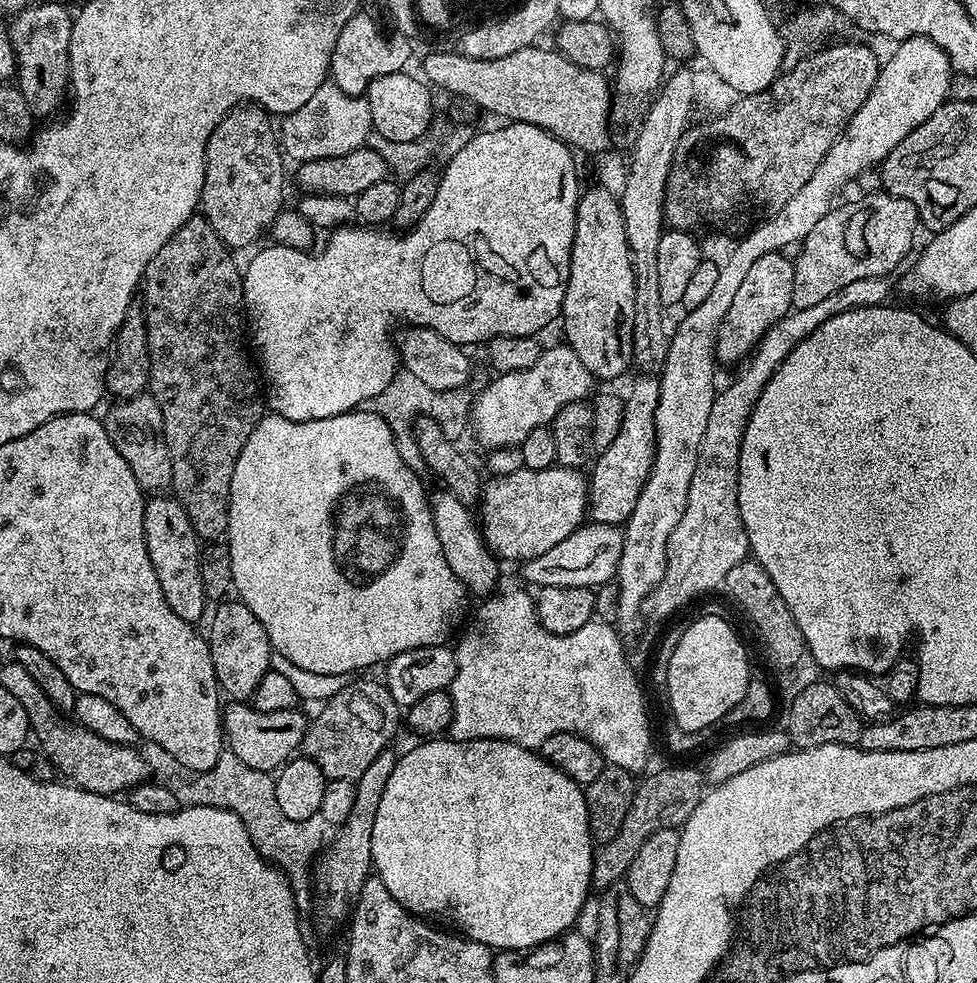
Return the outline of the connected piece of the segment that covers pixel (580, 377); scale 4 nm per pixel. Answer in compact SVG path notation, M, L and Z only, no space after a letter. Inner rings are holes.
M567 346L545 347L534 366L526 370L502 372L493 377L481 390L480 397L477 400L475 397L470 408L472 428L476 431L477 442L484 450L511 444L520 445L530 430L551 425L563 404L585 399L593 391L592 384L594 385L590 370L578 362L574 350Z

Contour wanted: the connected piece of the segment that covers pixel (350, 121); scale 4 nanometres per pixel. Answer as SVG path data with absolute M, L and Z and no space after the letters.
M331 79L324 80L313 97L281 119L278 138L287 154L300 154L301 161L340 157L350 150L363 147L373 131L373 119L367 97L352 96L340 90Z

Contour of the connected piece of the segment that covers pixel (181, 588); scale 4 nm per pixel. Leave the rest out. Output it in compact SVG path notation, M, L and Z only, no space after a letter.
M153 495L144 506L144 537L154 574L158 574L158 586L162 586L162 594L170 610L174 610L174 614L187 624L195 625L196 620L203 618L206 605L202 573L198 570L202 544L186 510L182 510L180 503L171 495Z

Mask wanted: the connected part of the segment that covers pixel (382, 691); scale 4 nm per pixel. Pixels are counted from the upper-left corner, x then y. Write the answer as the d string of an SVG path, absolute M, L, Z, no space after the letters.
M353 679L321 708L324 709L316 717L311 717L302 752L316 763L327 781L356 781L370 767L370 762L393 743L396 731L402 728L402 709L379 679Z

